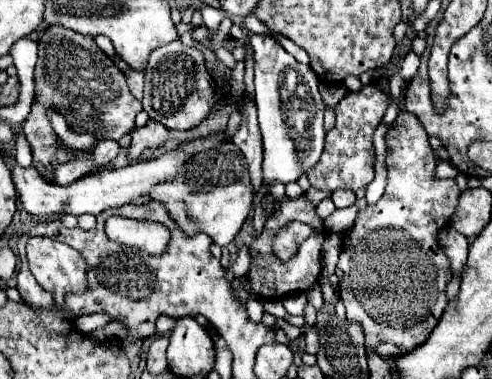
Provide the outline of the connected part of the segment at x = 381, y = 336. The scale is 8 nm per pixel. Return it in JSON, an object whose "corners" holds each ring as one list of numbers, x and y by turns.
{"corners":[[401,111,387,131,387,145,393,151,393,155,387,157,387,189,377,205,359,211,355,225,345,235,345,249,341,251,337,263,337,267,343,271,337,293,347,309,347,319,361,323,363,327,365,349,377,351,379,357,385,357,385,361,393,361,425,343,447,307,445,287,453,275,449,273,449,259,437,245,437,231,449,223,461,191,455,179,435,181,435,157,425,127,417,115]]}

